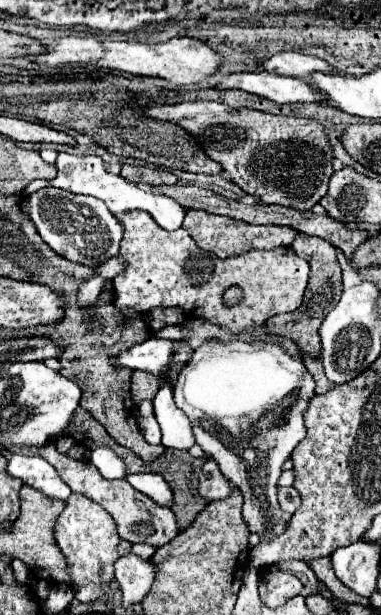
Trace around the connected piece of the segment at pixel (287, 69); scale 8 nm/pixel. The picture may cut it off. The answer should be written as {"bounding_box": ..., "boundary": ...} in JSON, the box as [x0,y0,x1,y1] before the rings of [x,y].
{"bounding_box":[261,52,339,78],"boundary":[[[281,52],[275,54],[273,58],[265,60],[261,64],[263,70],[279,76],[295,76],[295,78],[307,78],[313,72],[323,72],[323,74],[339,74],[333,66],[329,66],[325,60],[307,56],[301,52]]]}

